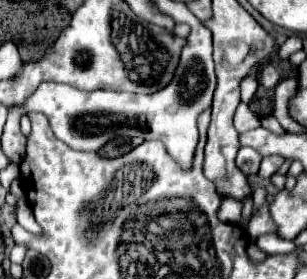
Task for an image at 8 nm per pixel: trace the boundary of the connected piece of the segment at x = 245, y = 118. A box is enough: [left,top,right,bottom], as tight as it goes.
[233,103,261,133]

